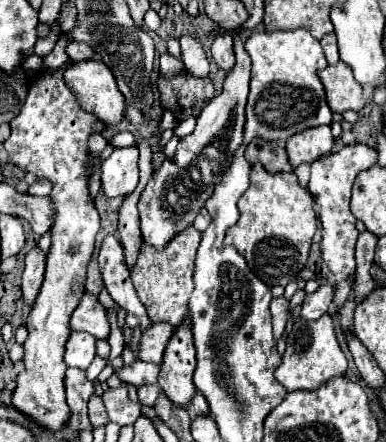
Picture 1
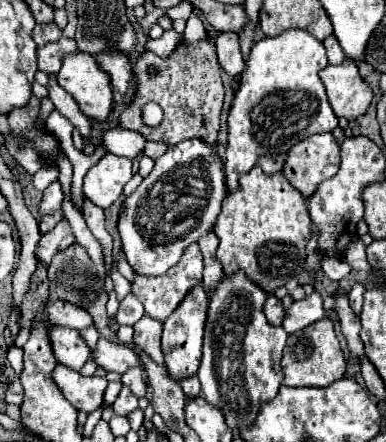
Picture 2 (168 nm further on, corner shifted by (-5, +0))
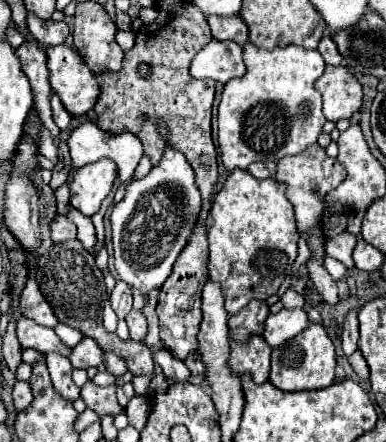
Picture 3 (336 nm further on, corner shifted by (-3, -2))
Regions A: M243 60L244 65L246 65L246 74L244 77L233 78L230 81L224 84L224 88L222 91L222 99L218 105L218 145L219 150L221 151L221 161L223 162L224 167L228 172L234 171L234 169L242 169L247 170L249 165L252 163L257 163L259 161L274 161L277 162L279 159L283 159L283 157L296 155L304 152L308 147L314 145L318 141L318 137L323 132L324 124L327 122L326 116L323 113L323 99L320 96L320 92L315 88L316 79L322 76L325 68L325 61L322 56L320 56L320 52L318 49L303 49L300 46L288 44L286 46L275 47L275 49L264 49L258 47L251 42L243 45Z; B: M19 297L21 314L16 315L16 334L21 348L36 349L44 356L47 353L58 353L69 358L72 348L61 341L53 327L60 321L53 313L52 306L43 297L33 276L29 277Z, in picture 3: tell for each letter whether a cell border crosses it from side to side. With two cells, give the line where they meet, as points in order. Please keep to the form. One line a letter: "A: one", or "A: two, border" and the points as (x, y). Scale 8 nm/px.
A: one
B: two, border (21, 314), (28, 316), (39, 324), (52, 328)

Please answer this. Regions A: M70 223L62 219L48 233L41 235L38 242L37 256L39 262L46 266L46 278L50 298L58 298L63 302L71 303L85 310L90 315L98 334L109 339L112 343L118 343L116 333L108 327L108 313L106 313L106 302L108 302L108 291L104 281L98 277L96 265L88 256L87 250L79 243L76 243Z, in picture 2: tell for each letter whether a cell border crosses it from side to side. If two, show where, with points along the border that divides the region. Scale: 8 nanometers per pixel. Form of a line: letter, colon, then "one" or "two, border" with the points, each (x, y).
A: two, border (75, 242), (60, 250), (46, 267)

